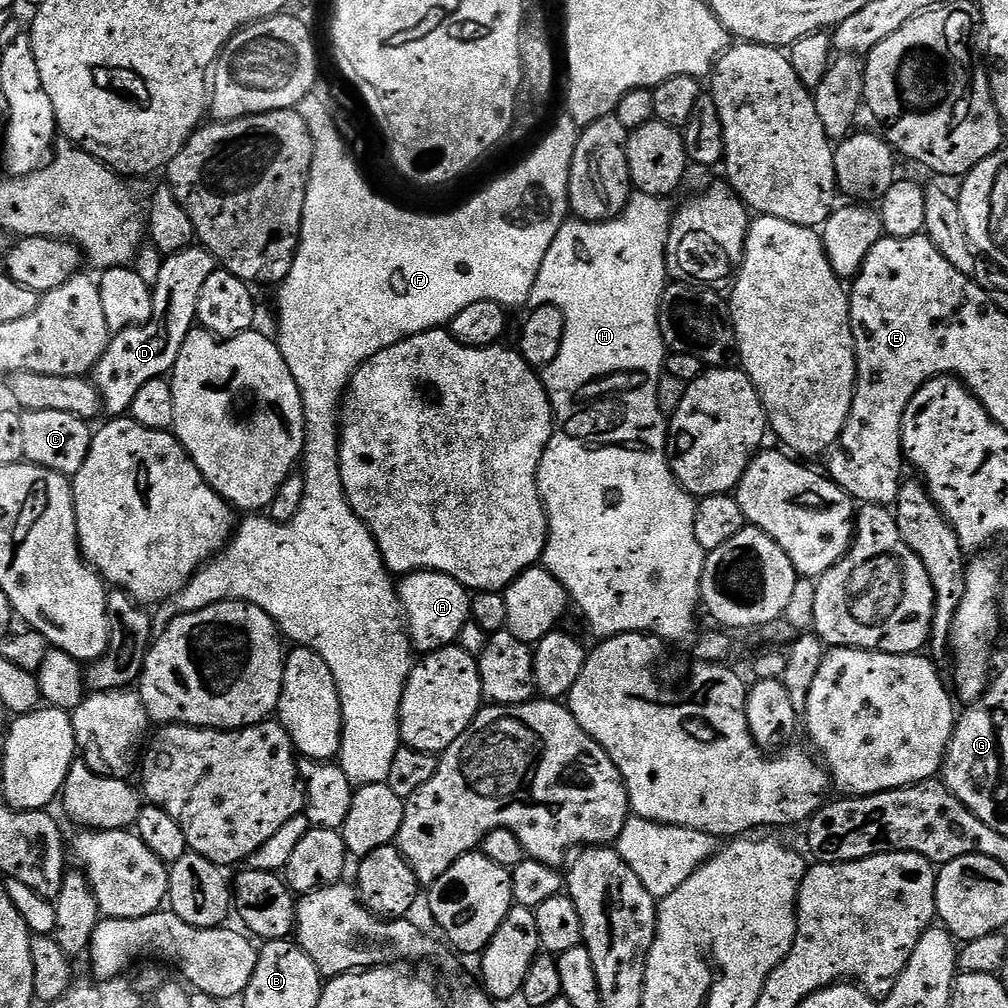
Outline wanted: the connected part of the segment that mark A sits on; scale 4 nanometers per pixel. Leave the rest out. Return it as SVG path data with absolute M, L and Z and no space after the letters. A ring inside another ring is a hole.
M409 572L399 581L398 591L404 605L406 631L417 653L436 652L459 641L462 626L469 623L472 614L472 596L463 584L441 572Z

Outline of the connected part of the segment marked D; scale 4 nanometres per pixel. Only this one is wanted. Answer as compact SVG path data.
M183 248L172 256L163 257L156 280L152 284L152 319L137 328L127 328L109 339L108 348L94 369L94 383L100 391L102 408L112 418L120 418L131 409L138 390L146 382L167 377L178 362L178 350L196 324L198 294L206 278L218 271L216 259L206 249Z

